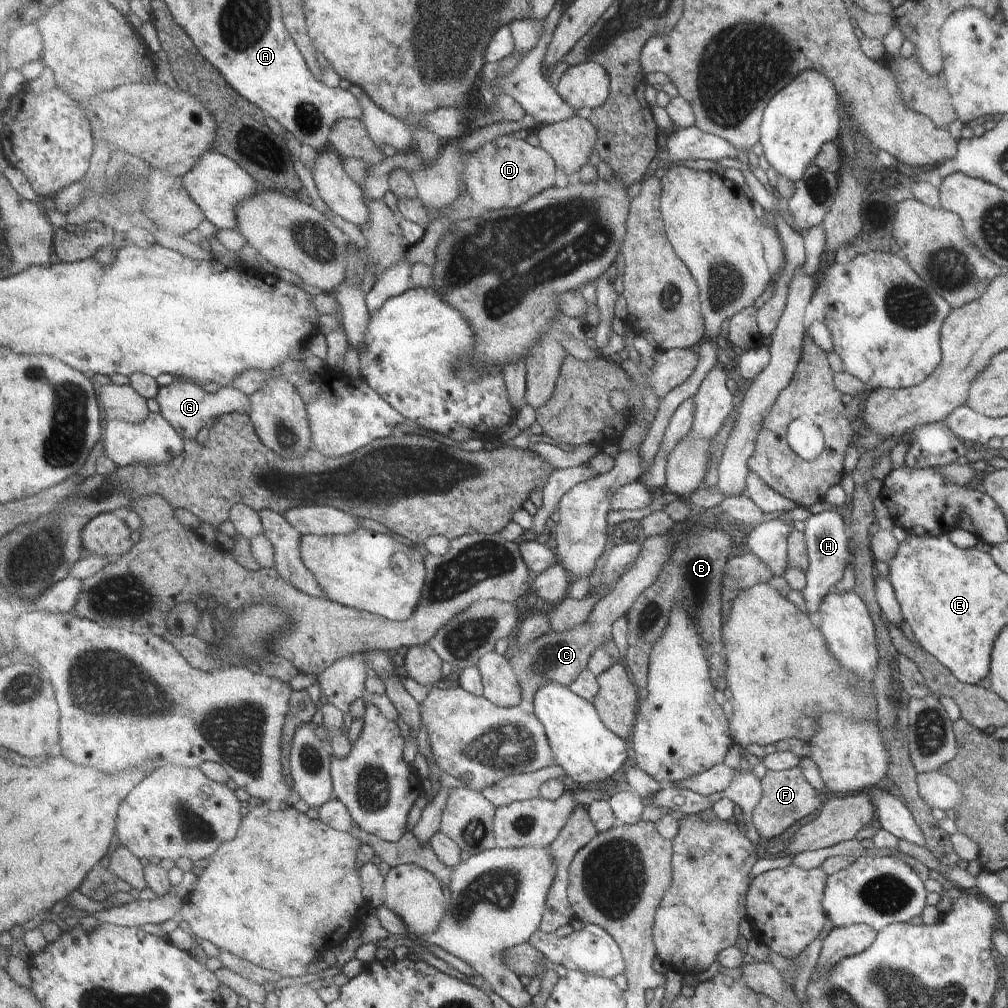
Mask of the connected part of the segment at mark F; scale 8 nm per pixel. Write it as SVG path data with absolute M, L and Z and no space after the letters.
M798 766L782 771L766 770L759 782L761 798L752 810L752 823L764 842L773 836L779 836L799 818L822 810L823 802L819 798L819 793L803 778Z

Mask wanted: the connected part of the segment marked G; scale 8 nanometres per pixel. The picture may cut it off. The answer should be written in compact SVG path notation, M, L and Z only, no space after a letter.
M176 379L170 385L160 387L156 400L159 404L160 412L172 422L173 426L179 430L186 440L191 439L192 441L197 440L197 436L199 436L201 428L211 428L211 426L214 424L214 420L220 416L223 416L224 414L250 414L250 398L246 394L243 394L240 390L237 390L235 387L221 387L219 392L211 394L206 390L203 390L202 384L198 384L197 382L189 381L187 379Z

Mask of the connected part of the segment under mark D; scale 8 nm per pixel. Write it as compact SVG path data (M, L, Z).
M515 134L503 135L494 143L472 152L468 164L467 190L477 204L489 210L515 208L555 187L557 169L555 159L542 146L531 146L524 137Z

